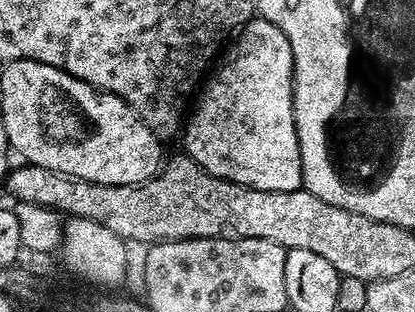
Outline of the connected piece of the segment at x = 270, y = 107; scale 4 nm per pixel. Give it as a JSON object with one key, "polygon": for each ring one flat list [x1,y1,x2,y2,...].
{"polygon":[[261,16,251,18,237,31,233,42,234,47,221,55,222,63,220,58,213,67,214,75,212,70,205,79,185,119,184,150,196,164,217,178,257,190,271,190,274,187,274,110,294,106,292,44,288,44,288,36,276,24]]}

